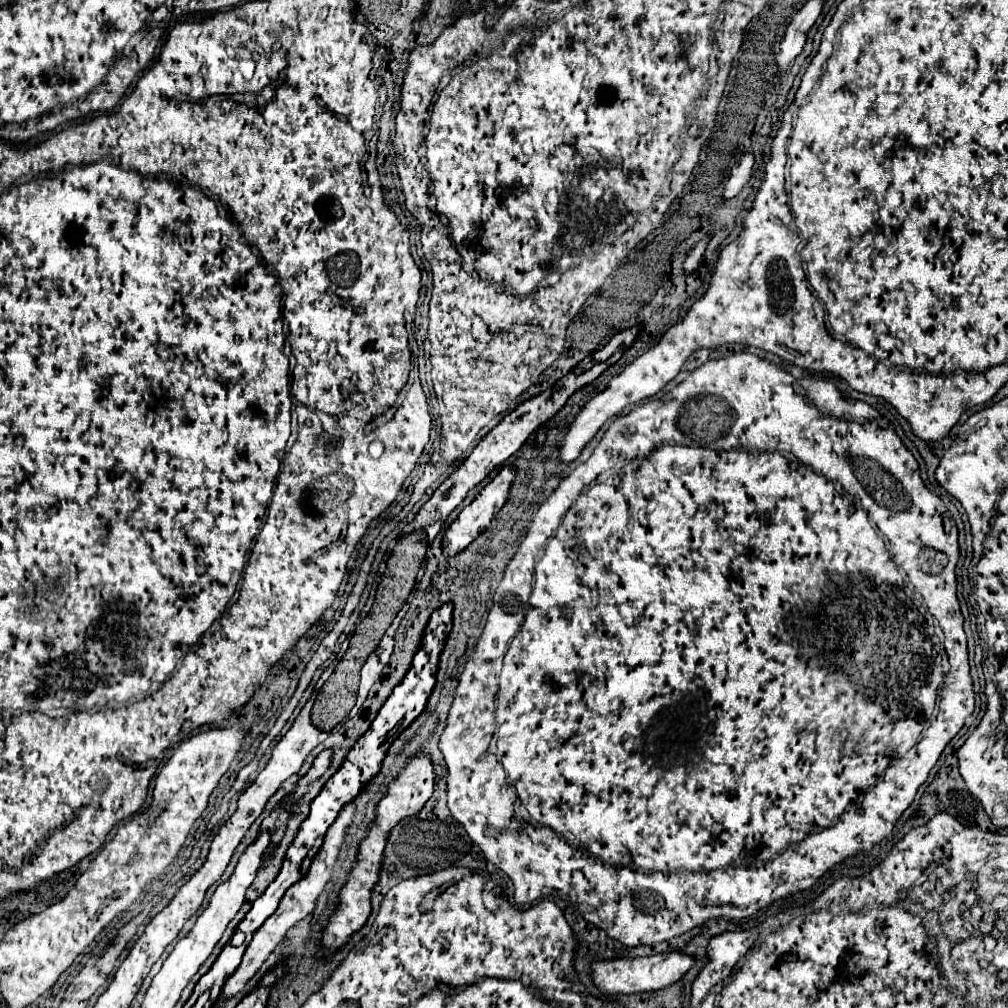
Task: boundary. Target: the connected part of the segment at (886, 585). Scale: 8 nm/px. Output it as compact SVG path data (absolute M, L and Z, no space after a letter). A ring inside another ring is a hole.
M744 351L744 353L736 353L736 355L732 355L732 357L726 357L726 359L716 359L716 361L708 361L708 363L704 363L704 365L702 365L702 367L698 367L698 369L696 369L696 371L692 371L692 373L690 373L690 375L688 375L688 379L686 379L686 381L682 381L682 383L680 383L680 385L678 385L678 387L676 387L676 389L672 389L672 391L670 391L670 393L666 393L666 395L664 395L664 397L662 397L662 399L656 399L656 401L648 401L648 403L644 403L644 405L640 405L640 407L636 407L636 409L632 409L632 411L630 411L630 413L626 413L626 415L620 415L620 417L616 417L616 419L614 419L614 421L612 421L612 423L610 423L610 427L608 427L608 429L606 429L606 433L604 433L604 437L602 437L602 439L600 439L600 443L598 443L598 445L596 445L596 449L594 449L594 451L592 451L592 455L590 455L590 457L588 457L588 461L584 461L584 463L582 463L582 465L578 465L578 467L576 467L576 469L574 469L574 471L572 471L572 473L570 473L570 475L566 475L566 477L564 477L564 479L562 479L562 483L560 483L560 485L558 485L558 489L556 489L556 491L554 491L554 493L552 493L552 497L550 497L550 499L548 499L548 501L546 501L546 503L542 503L542 507L540 507L540 509L538 509L538 513L536 513L536 515L534 515L534 521L532 521L532 527L530 527L530 531L528 531L528 535L526 535L526 537L524 537L524 541L522 541L522 543L520 543L520 547L518 547L518 551L516 551L516 555L514 555L514 557L512 557L512 561L510 561L510 563L508 563L508 567L506 567L506 571L504 571L504 579L502 579L502 581L500 581L500 585L498 585L498 589L496 589L496 593L494 593L494 599L492 599L492 601L494 601L494 605L492 605L492 609L490 609L490 613L488 613L488 621L486 621L486 625L484 625L484 631L482 631L482 635L480 635L480 639L478 639L478 643L482 643L482 659L476 659L476 658L474 658L474 656L473 656L473 654L472 654L472 656L471 656L471 657L470 657L470 658L469 658L469 659L468 659L468 661L467 661L467 662L466 662L466 663L465 663L465 667L464 667L464 673L462 673L462 675L460 675L460 676L459 676L459 682L458 682L458 686L457 686L457 687L456 687L456 690L455 690L455 693L454 693L454 701L452 701L452 707L450 707L450 713L448 713L448 719L446 719L446 727L444 727L444 731L442 731L442 735L440 735L440 751L442 751L442 755L444 755L444 761L446 761L446 765L448 765L448 809L450 809L450 811L452 811L452 815L454 815L454 819L458 819L458 821L460 821L460 823L462 823L462 825L464 825L464 829L466 829L466 831L468 831L468 835L470 835L470 839L472 839L472 841L474 841L474 843L476 843L476 845L480 845L480 849L482 849L482 853L484 853L484 855L486 855L486 859L488 859L488 861L492 861L492 863L494 863L494 865L496 865L496 867L500 867L500 869L502 869L502 871L504 871L504 873L506 873L506 875L508 875L508 877L510 877L510 879L512 879L512 883L514 883L514 887L516 887L516 891L514 891L514 899L516 899L516 903L518 903L518 905L528 905L528 903L534 903L534 901L536 901L536 899L540 899L540 897L542 897L542 895L544 895L544 893L546 893L546 889L548 889L548 891L564 891L564 893L568 893L568 897L570 897L570 899L572 899L572 903L574 903L574 909L578 909L578 911L580 911L580 913L582 913L582 917L584 917L584 919L586 919L586 921L590 921L590 923L594 923L594 925L596 925L596 927L600 927L600 929L604 929L604 931L606 931L606 933L608 933L608 937L612 937L612 939L618 939L618 941L620 941L620 943L624 943L624 945L628 945L628 947L636 947L636 945L656 945L656 943L662 943L662 941L668 941L668 939L672 939L672 937L678 937L678 935L682 935L682 933L686 933L686 931L692 931L692 929L694 929L694 927L700 927L700 925L702 925L702 923L706 923L706 921L708 921L708 919L716 919L716 917L728 917L728 919L742 919L742 917L750 917L750 915L754 915L754 913L756 913L756 911L760 911L760 909L764 909L764 907L768 907L768 905L772 905L772 903L774 903L774 901L778 901L778 899L786 899L786 897L790 897L790 895L794 895L794 893L798 893L798 891L804 891L804 889L810 889L810 887L812 887L812 885L814 885L814 883L816 883L816 881L818 881L818 879L820 879L820 877L822 877L822 875L824 875L824 873L826 873L826 871L828 871L828 869L832 869L832 867L834 867L834 865L838 865L838 863L842 863L842 861L846 861L846 859L850 859L850 857L858 857L858 855L862 855L862 853L868 853L868 851L872 851L872 847L874 847L874 845L876 845L876 843L880 843L880 841L882 841L882 839L886 839L886 837L888 837L888 835L890 835L890 833L892 833L892 829L894 829L894 825L896 825L896 821L898 821L898 819L900 819L900 815L902 815L902 813L904 813L904 811L906 811L906 809L908 809L908 807L910 807L910 805L912 805L912 801L914 801L914 797L916 797L916 791L918 791L918 787L920 787L920 785L922 785L922 783L924 783L924 781L926 781L926 779L928 779L928 773L930 773L930 769L932 769L932 767L934 767L934 765L936 765L936 761L938 761L938 757L940 757L940 753L942 753L942 751L944 751L944 747L946 747L946 745L948 745L948 743L950 743L950 739L952 739L952 737L954 737L954 735L956 735L956 733L958 733L958 731L960 731L960 729L962 729L962 725L964 725L964 724L965 724L965 721L966 721L966 719L968 719L968 717L970 717L970 715L972 715L972 713L973 713L973 711L974 711L974 709L975 709L975 694L974 694L974 691L972 691L972 679L971 679L971 676L970 676L970 665L969 665L969 660L968 660L968 649L966 649L966 635L964 635L964 617L962 617L962 611L960 611L960 603L958 603L958 597L956 597L956 563L958 563L958 557L960 557L960 545L958 545L958 529L956 529L956 523L954 523L954 519L952 519L952 515L950 515L950 511L948 511L948 509L944 509L944 505L942 505L942 499L940 499L940 497L936 497L936 495L934 495L934 493L930 493L930 491L928 491L928 489L926 489L926 487L924 487L924 481L922 481L922 477L920 477L920 469L918 469L918 461L916 461L916 459L914 459L914 455L912 455L912 453L910 453L910 451L908 451L908 449L906 449L906 445L904 445L904 443L902 443L902 441L900 441L900 437L898 437L898 435L896 435L896 431L894 431L894 427L892 427L892 425L890 425L890 421L888 421L888 419L886 419L886 417L882 417L882 415L880 415L880 413L878 413L878 411L876 411L876 409L874 409L874 407L870 407L870 405L868 405L868 403L864 403L864 401L854 401L854 399L848 399L848 397L844 397L844 395L842 395L842 393L840 393L840 391L838 391L838 389L836 389L836 387L834 387L834 385L832 385L832 383L830 383L830 381L812 381L812 379L802 379L802 385L800 385L800 383L798 383L798 379L794 379L794 377L792 377L792 375L790 375L790 373L786 373L786 371L782 371L782 369L780 369L780 367L776 367L776 365L772 365L772 363L768 363L768 361L766 361L766 359L762 359L762 357L758 357L758 355L754 355L754 353L748 353L748 351ZM776 449L778 449L778 451L780 451L780 453L782 453L782 451L788 451L788 453L792 453L792 455L794 455L794 457L798 457L798 459L800 459L800 461L798 461L798 459L786 459L786 457L784 457L784 455L780 455L780 453L776 453ZM624 459L628 459L628 461L630 461L630 459L632 459L632 461L630 461L630 463L620 463L620 465L618 465L618 467L614 467L614 471L610 471L610 473L608 473L608 475L604 475L604 477L602 477L602 479L598 479L598 475L602 475L602 473L604 473L604 471L608 471L608 469L612 469L612 465L616 465L616 463L618 463L618 461L624 461ZM828 479L834 479L834 481L838 481L838 483L840 483L840 485L842 485L842 487L844 487L844 491L842 491L842 489L838 489L838 487L836 487L836 485L834 485L834 483L832 483L832 481L828 481ZM868 593L874 593L874 599L868 599ZM947 653L948 653L948 656L947 656L947 657L948 657L948 659L950 659L950 671L948 671L948 673L946 673L946 677L944 677L944 671L942 671L942 655L943 655L943 654L946 654L946 655L947 655ZM938 691L940 691L940 711L938 711L938 715L936 715L936 719L934 719L934 721L932 721L932 725L930 725L930 727L928 727L928 729L926 729L926 721L930 721L930 719L932 719L932 717L934 717L934 707L936 707L936 699L938 699ZM496 693L498 693L498 707L496 707L496 723L498 723L498 755L494 755L494 756L495 756L495 757L494 757L494 763L478 763L478 759L480 759L480 757L482 757L482 755L486 755L486 753L488 753L488 745L490 745L490 739L492 739L492 735L494 735L494 729L496 729L496 728L497 728L497 724L496 724L496 723L494 723L494 701L496 701ZM506 775L508 775L508 781L514 781L514 789L516 789L516 793L518 793L518 797L520 797L520 801L522 801L522 805L524 805L524 807L526 807L526 809L528 809L528 813L530 813L530 815L532 815L532 819L536 819L536 821L538 821L538 823L540 823L540 825L544 825L544 827L540 827L540 829L534 829L534 827L530 827L530 825L526 825L526 823L522 823L522 821L520 821L520 819L514 819L514 823L510 823L510 817L512 817L512 815L514 815L514 803L518 803L518 797L516 797L516 795L514 795L514 789L512 789L512 787L510 787L510 785L508 785L508 781L506 781Z

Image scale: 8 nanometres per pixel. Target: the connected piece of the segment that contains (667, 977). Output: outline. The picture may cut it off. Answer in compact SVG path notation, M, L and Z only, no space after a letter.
M662 953L652 957L634 957L634 959L612 959L612 961L598 961L592 965L594 983L604 993L640 993L640 991L656 991L666 985L680 981L690 967L694 967L694 957L686 953Z

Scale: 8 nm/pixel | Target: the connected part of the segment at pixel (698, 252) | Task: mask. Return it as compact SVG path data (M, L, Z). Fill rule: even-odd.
M704 239L702 243L698 243L698 245L694 247L694 251L690 251L690 255L686 257L686 261L684 261L686 273L692 273L692 271L698 267L700 257L702 257L702 253L704 253L704 249L706 249L706 243L708 243L708 239Z

